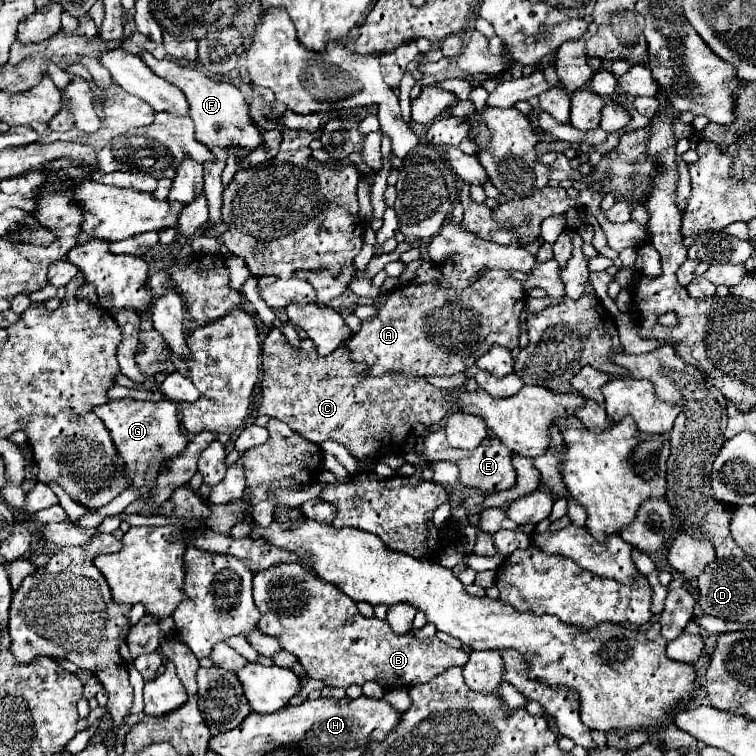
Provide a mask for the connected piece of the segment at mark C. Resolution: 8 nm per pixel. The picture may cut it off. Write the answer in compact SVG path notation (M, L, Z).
M275 326L269 330L263 341L263 353L261 354L261 358L264 376L263 380L261 380L263 396L261 396L261 404L259 404L259 414L267 414L267 416L271 416L271 418L277 418L277 420L287 422L291 430L295 430L297 434L301 434L303 438L307 438L307 440L311 440L311 442L335 440L335 442L343 444L343 446L349 450L349 454L351 454L353 458L357 458L357 460L383 458L383 456L387 456L387 454L403 454L403 442L405 442L405 440L409 438L409 434L413 432L415 424L423 422L425 426L437 426L437 424L449 414L449 410L451 410L451 396L449 396L449 392L431 386L431 384L429 384L427 380L423 380L423 378L407 378L407 376L399 376L399 374L395 374L395 372L383 374L383 376L377 376L377 378L375 378L375 376L361 376L365 370L363 370L361 364L357 364L357 362L353 362L353 360L349 358L349 350L347 350L347 348L337 348L333 354L321 358L321 356L317 354L317 350L315 350L315 346L313 346L311 340L303 340L301 346L295 348L287 341L281 331L278 328L275 328Z

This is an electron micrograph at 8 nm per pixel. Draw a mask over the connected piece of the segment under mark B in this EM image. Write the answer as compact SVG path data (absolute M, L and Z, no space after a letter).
M277 564L269 570L263 570L253 576L253 598L261 612L259 630L269 636L275 636L283 650L291 652L305 672L311 678L325 682L331 688L347 688L351 684L363 686L369 680L379 682L383 688L399 688L399 686L415 686L425 684L431 678L439 676L451 666L465 666L469 654L461 648L453 648L443 644L437 636L427 640L417 640L411 632L409 634L395 634L385 620L379 618L365 618L357 612L355 602L345 596L335 584L329 584L317 578L313 572L307 572L301 564Z

